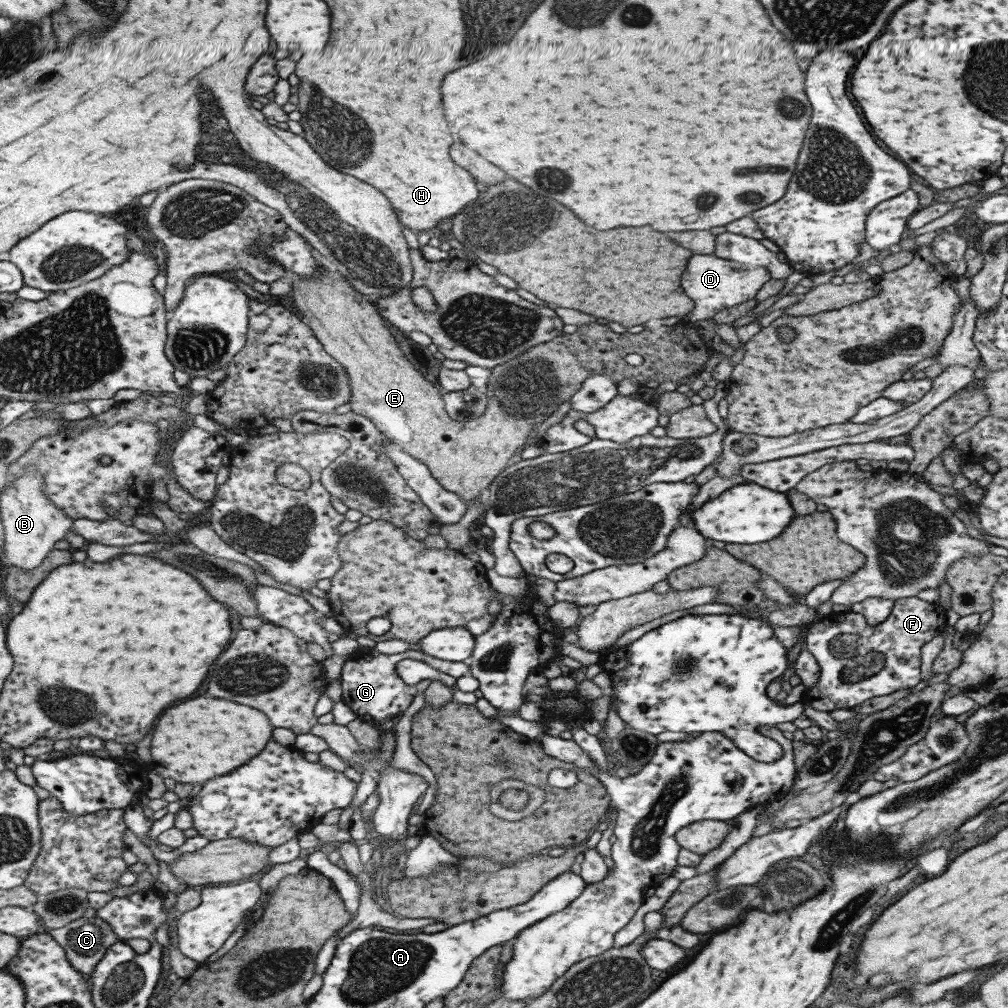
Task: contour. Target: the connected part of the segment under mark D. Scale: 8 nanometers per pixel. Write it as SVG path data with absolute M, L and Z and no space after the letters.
M695 254L689 258L687 270L683 272L683 278L681 278L681 286L683 286L685 294L695 304L695 308L691 310L691 316L687 316L687 318L704 321L723 308L731 308L731 306L737 306L737 304L751 300L759 292L759 288L770 278L769 271L763 266L734 270L729 266L729 262L723 258L715 257L715 255Z

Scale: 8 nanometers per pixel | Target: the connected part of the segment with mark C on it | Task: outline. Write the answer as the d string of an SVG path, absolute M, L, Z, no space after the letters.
M95 915L76 918L61 928L48 930L47 933L64 951L71 966L84 976L91 974L108 947L118 942L111 925Z

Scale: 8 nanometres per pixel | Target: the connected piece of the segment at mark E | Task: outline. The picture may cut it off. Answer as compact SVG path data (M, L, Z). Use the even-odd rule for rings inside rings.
M325 264L321 266L319 278L293 277L292 282L292 290L288 295L298 312L321 344L322 350L341 366L349 378L351 400L348 403L351 412L369 419L387 439L401 447L412 458L419 460L439 486L457 494L466 506L477 500L481 492L488 488L491 480L505 469L505 465L511 463L515 453L525 446L531 428L555 412L563 401L579 389L580 382L593 373L607 374L616 385L623 378L634 379L640 389L645 390L644 384L649 379L656 380L659 384L667 380L677 384L682 378L686 380L690 374L698 375L710 356L710 351L701 352L701 348L694 348L687 343L685 322L679 322L669 328L661 326L659 330L653 330L653 336L645 332L617 334L601 324L581 326L573 334L561 334L550 342L532 346L519 357L491 369L486 389L488 408L477 418L456 421L449 418L444 410L442 391L436 384L423 378L402 356L398 345L384 326L384 319L378 314L375 304L367 296L353 289L339 272ZM627 354L639 355L643 363L640 366L629 366L624 360Z

